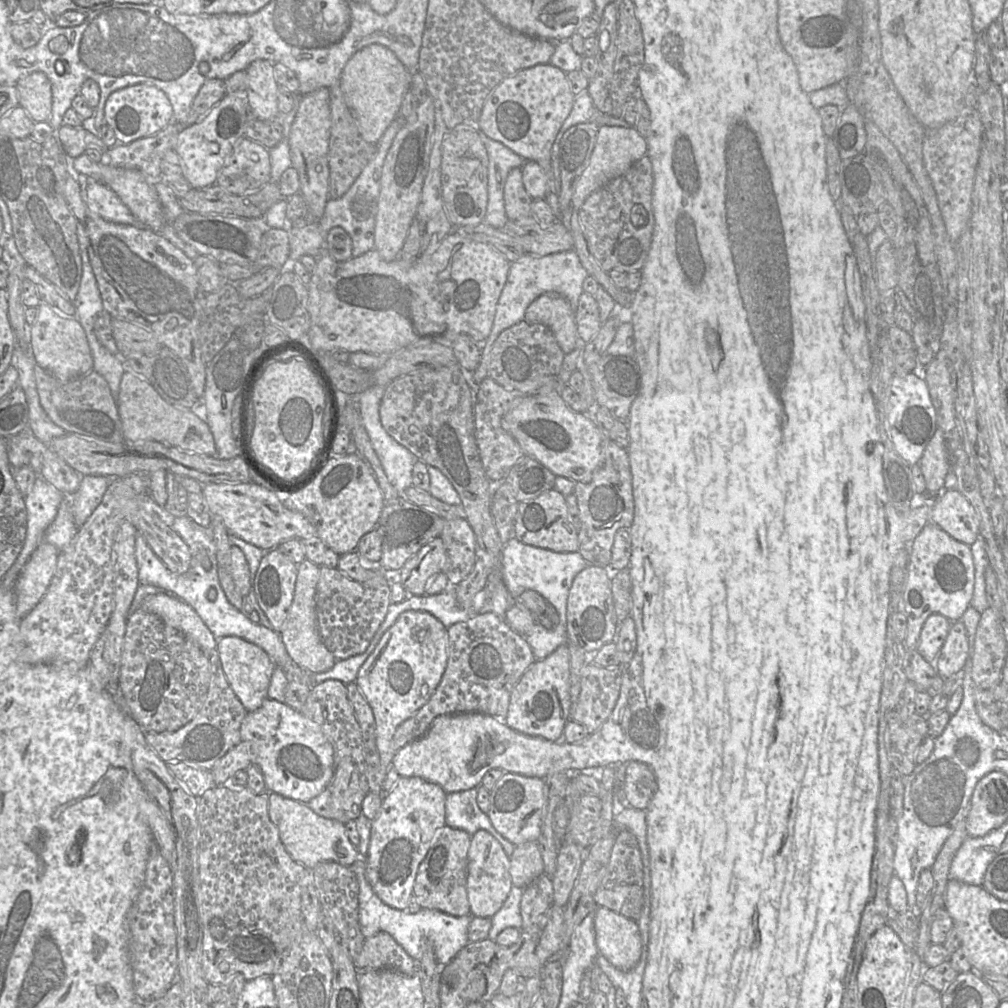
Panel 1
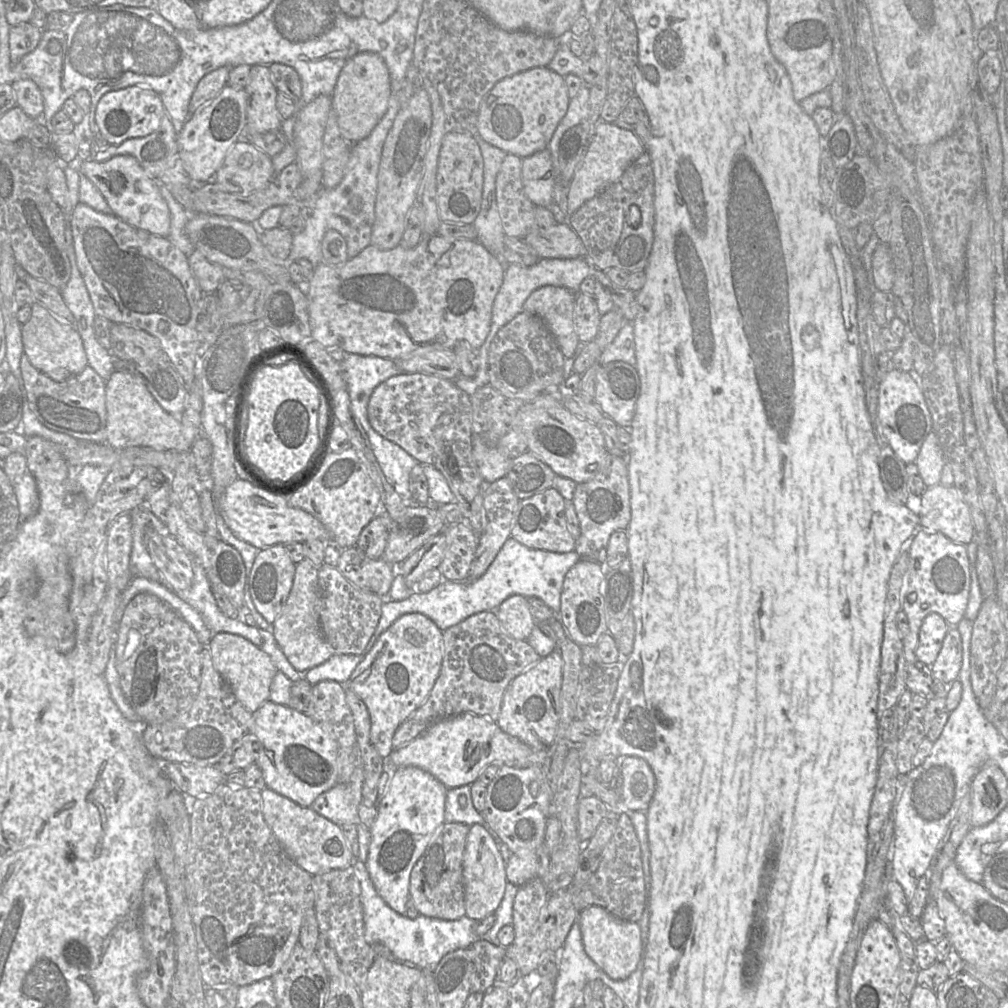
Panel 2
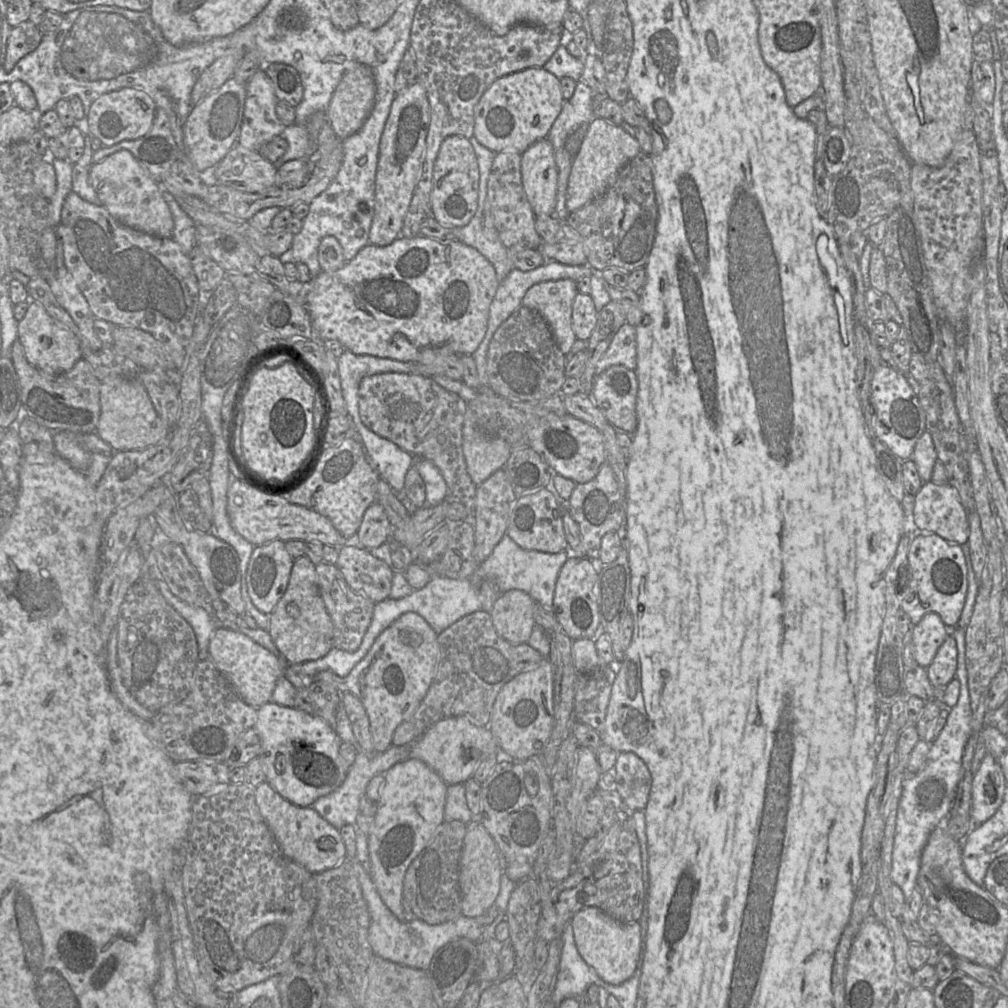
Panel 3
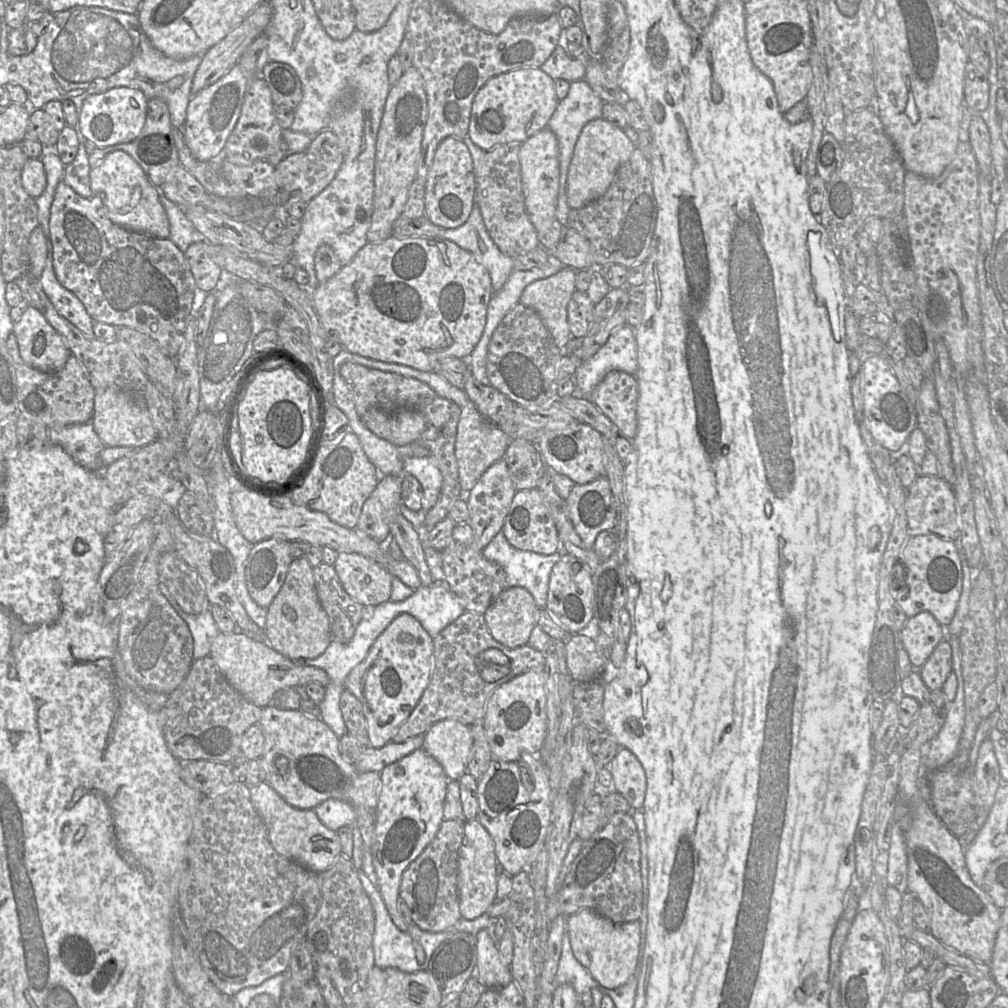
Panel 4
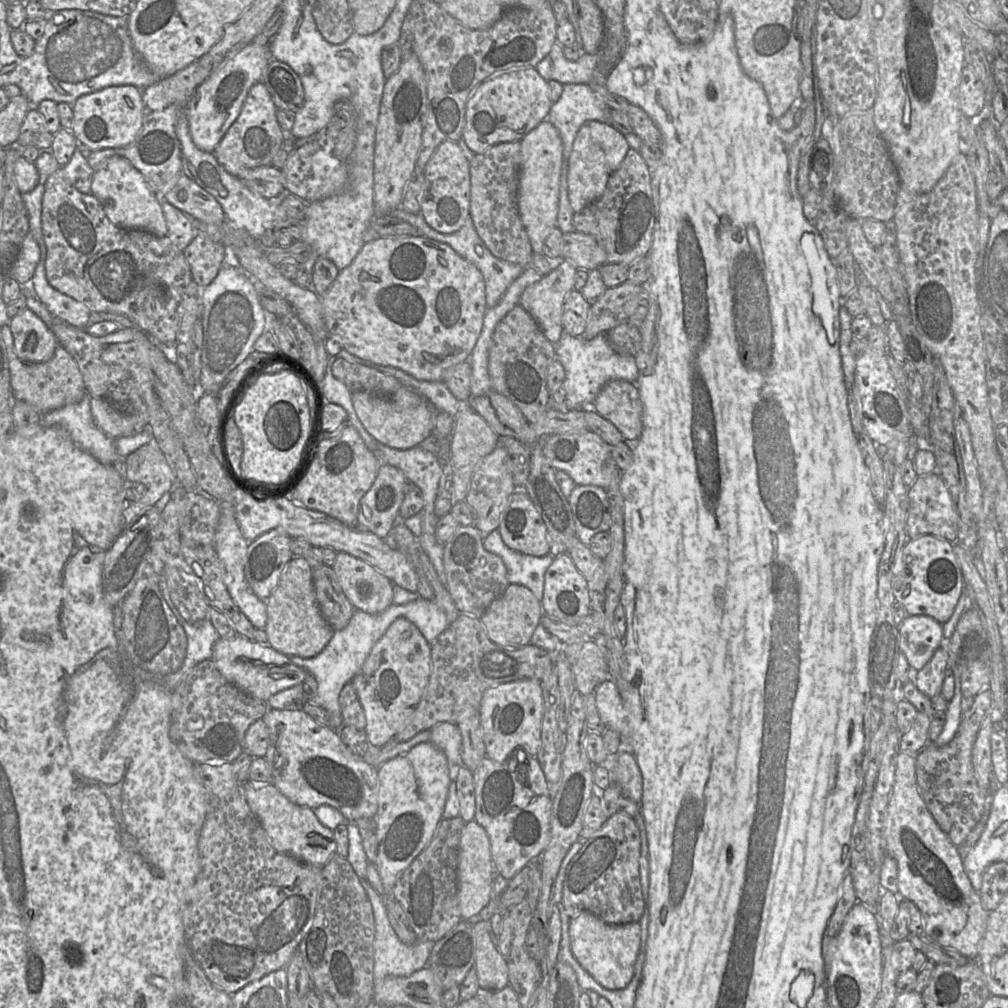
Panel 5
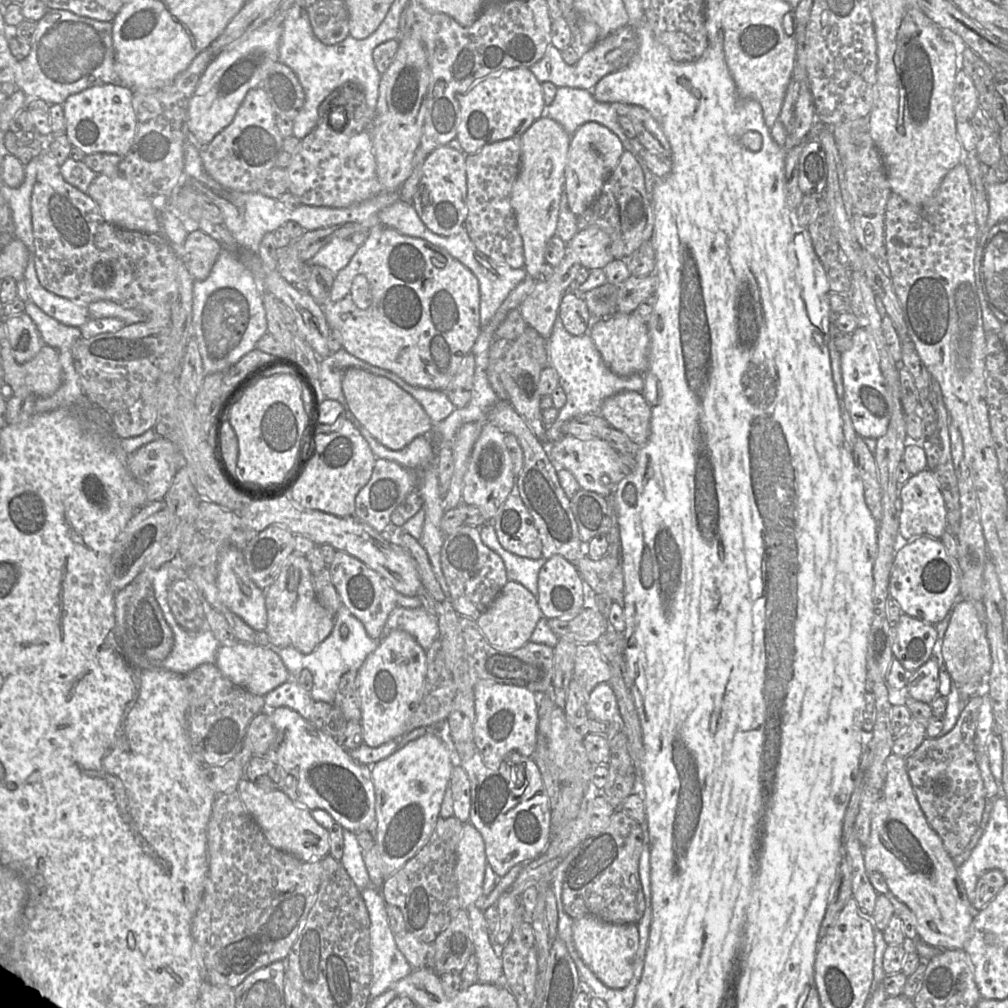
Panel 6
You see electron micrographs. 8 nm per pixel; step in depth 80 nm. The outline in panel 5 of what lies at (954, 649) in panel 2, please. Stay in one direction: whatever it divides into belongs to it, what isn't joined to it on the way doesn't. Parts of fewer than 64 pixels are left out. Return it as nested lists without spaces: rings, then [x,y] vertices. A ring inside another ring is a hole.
[[[940,646],[927,664],[916,672],[913,682],[923,694],[932,698],[941,693],[948,667],[949,654],[945,646]]]

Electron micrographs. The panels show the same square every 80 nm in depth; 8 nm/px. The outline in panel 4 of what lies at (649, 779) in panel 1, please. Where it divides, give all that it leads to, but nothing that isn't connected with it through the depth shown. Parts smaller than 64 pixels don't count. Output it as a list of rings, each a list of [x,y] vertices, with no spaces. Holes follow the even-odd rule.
[[[619,748],[609,764],[612,775],[612,788],[621,794],[632,810],[642,810],[647,788],[645,771],[635,757],[626,748]]]

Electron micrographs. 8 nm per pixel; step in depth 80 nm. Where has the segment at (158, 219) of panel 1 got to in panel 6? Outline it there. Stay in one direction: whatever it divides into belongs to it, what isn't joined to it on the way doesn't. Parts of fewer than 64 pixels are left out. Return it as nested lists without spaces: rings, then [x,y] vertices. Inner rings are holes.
[[[97,174],[90,184],[87,194],[96,202],[101,215],[108,223],[126,230],[147,234],[161,232],[152,200],[142,192],[138,192],[127,179]]]

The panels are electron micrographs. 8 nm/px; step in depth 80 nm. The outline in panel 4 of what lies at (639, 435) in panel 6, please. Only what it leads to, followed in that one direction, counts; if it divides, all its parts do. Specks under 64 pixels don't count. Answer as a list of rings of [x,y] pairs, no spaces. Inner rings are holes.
[[[609,372],[589,399],[618,428],[619,435],[634,440],[638,431],[638,381],[633,374]]]

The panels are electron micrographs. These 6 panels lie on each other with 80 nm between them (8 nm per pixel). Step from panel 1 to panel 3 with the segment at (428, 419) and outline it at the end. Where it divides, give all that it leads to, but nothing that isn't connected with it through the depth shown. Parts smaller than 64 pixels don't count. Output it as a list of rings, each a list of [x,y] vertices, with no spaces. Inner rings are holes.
[[[381,373],[364,377],[358,388],[358,407],[362,423],[375,434],[385,438],[414,457],[431,461],[441,473],[450,497],[460,501],[468,510],[469,518],[474,511],[477,485],[467,471],[462,448],[462,427],[467,402],[455,393],[445,390],[427,376],[406,373]]]

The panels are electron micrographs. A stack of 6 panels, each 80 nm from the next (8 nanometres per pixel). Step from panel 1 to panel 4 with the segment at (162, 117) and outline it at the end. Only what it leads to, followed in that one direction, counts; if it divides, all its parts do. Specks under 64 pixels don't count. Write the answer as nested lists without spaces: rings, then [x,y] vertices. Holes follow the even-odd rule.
[[[115,87],[86,97],[79,110],[77,127],[97,148],[128,143],[136,139],[146,122],[148,98],[135,88]]]

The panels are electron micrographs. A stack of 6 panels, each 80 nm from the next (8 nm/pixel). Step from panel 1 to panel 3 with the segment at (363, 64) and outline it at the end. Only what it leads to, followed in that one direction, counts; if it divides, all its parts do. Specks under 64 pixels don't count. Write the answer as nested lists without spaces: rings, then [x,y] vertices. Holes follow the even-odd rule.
[[[362,64],[350,66],[327,109],[327,122],[340,140],[362,128],[374,106],[375,96],[376,85],[370,70]]]

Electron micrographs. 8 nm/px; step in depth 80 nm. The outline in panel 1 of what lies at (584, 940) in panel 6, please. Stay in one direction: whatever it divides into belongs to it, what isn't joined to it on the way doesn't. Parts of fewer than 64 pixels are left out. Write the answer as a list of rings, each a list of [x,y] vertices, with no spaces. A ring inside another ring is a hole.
[[[597,907],[593,917],[599,954],[621,971],[633,968],[642,953],[637,922],[605,907]]]

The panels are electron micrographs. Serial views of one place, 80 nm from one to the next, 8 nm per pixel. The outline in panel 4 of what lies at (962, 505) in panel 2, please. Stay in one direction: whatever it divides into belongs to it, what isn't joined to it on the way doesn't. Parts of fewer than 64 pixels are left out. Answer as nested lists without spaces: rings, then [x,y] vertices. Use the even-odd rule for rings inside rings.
[[[920,476],[907,489],[905,502],[908,534],[910,537],[935,534],[939,537],[958,541],[961,535],[961,517],[958,513],[952,485],[941,476]]]

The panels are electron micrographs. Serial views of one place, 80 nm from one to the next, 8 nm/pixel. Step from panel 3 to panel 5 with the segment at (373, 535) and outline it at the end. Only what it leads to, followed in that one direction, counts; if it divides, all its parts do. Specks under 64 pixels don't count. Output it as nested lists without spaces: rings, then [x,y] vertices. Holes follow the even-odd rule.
[[[381,463],[376,478],[359,502],[357,523],[374,533],[379,538],[385,538],[394,524],[401,520],[398,516],[406,490],[407,479],[404,474],[394,466]]]

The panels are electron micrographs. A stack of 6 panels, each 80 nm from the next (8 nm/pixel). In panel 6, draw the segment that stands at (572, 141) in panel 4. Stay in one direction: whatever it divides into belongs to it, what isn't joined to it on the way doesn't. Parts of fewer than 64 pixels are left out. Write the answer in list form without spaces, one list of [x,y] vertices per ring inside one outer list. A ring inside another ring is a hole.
[[[558,88],[553,102],[546,106],[545,115],[557,121],[571,136],[587,122],[600,123],[618,136],[626,151],[634,152],[612,104],[596,101],[589,90]]]

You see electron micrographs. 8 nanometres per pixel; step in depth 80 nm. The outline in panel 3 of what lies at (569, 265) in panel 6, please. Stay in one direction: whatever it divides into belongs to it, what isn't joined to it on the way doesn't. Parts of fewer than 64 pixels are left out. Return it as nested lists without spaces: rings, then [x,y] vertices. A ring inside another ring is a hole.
[[[565,278],[532,285],[522,305],[538,311],[547,321],[563,354],[568,354],[577,339],[572,329],[572,305],[578,293],[576,282]]]

